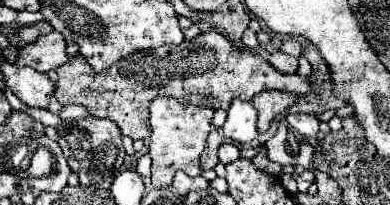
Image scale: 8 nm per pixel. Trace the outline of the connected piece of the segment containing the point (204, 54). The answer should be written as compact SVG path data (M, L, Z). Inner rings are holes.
M210 30L198 34L194 40L184 40L182 46L160 46L156 50L140 50L118 60L110 70L94 72L80 56L72 56L66 64L56 68L56 98L60 104L80 104L92 116L108 118L118 124L124 136L132 140L148 138L148 106L158 96L172 96L194 106L210 106L212 110L228 110L234 98L252 100L264 90L286 90L298 96L310 92L306 76L282 74L270 66L262 56L234 46L220 32Z

